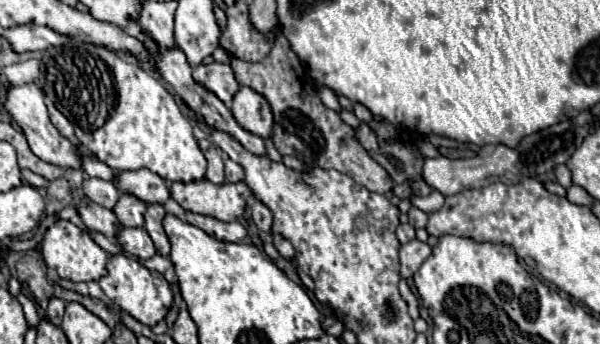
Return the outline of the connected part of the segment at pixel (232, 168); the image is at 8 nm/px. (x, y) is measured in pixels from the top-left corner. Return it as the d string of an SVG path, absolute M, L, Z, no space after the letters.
M226 159L226 181L228 183L238 183L238 181L244 181L244 169L232 161L232 159Z

